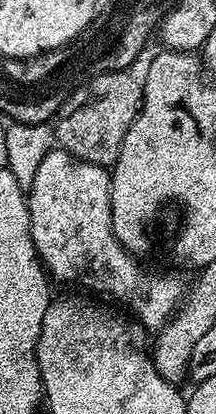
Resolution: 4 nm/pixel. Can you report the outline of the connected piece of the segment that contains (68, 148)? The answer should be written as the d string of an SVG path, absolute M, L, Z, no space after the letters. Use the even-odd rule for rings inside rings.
M128 70L104 72L72 92L54 116L55 143L70 155L91 164L115 164L122 142L144 101L141 81L137 77L135 80L132 74Z

